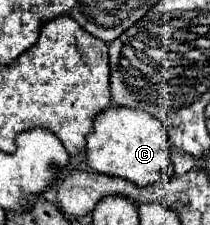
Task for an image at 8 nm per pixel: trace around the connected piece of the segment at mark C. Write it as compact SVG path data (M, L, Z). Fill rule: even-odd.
M110 106L94 118L94 130L86 140L86 164L106 176L124 178L136 186L148 186L158 180L174 176L174 166L170 160L172 142L166 136L164 126L144 114L142 110L128 110L120 106Z

